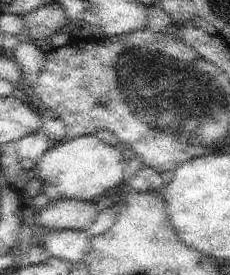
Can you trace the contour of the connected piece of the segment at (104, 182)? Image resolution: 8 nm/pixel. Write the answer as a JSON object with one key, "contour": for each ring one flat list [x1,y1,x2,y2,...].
{"contour":[[81,136,71,142,55,144,33,170,35,178,43,184,43,196,49,200,79,200,79,202,97,202,97,196,117,190,123,184,123,170,127,162,121,156,121,148,115,148,97,136]]}

